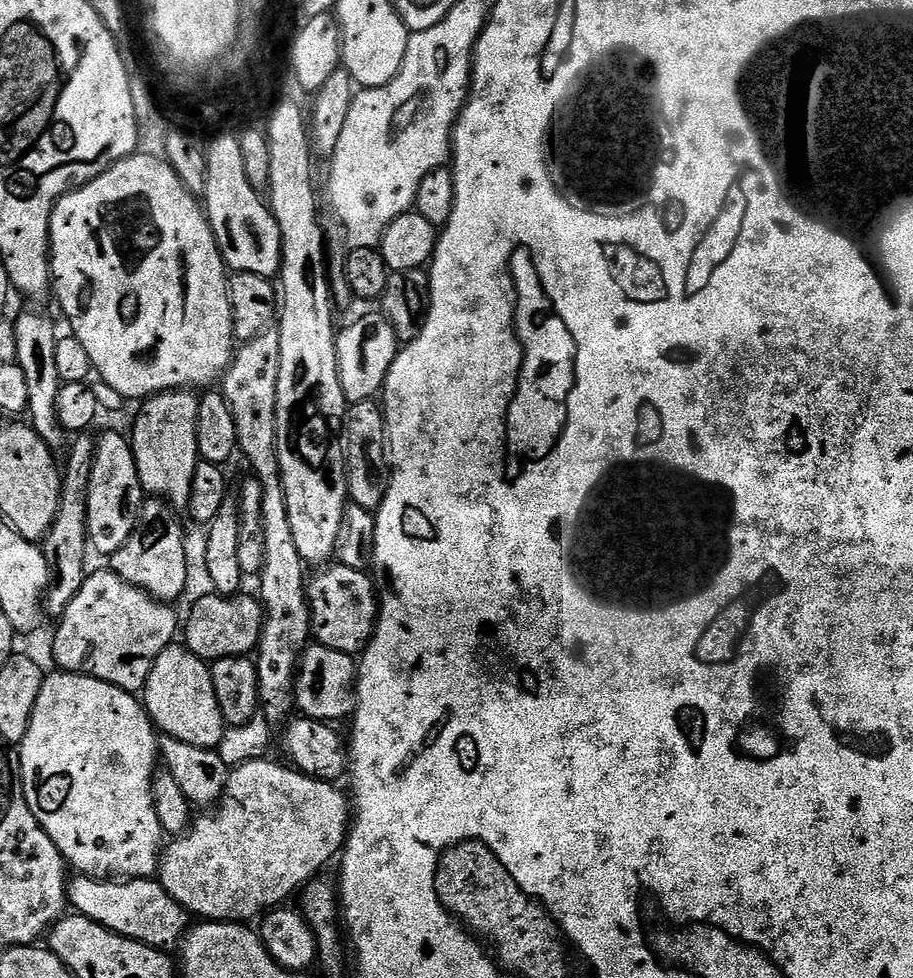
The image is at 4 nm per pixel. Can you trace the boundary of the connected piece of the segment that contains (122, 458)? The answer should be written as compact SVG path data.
M108 432L99 437L88 491L88 542L91 551L111 558L135 534L145 503L146 493L138 478L138 466L129 437L120 432Z

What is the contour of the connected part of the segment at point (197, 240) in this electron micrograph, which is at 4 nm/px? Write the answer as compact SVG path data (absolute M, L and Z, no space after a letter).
M133 154L107 168L102 175L90 183L74 188L60 199L52 211L50 222L50 259L52 261L51 291L56 292L56 300L68 319L71 335L82 342L86 354L90 354L95 375L103 383L114 386L118 394L129 401L143 401L145 398L159 396L162 392L177 390L207 389L221 379L231 368L234 353L238 347L234 330L232 303L228 297L229 269L226 267L222 254L218 250L218 242L212 233L212 223L208 221L205 209L188 187L178 178L175 170L169 166L167 159L156 156L140 156Z

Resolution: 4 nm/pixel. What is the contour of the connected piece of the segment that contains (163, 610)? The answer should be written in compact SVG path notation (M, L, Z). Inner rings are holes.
M110 570L104 572L93 571L91 574L85 575L84 585L78 590L78 594L74 594L74 598L70 602L70 606L66 606L64 615L59 617L56 628L56 637L52 640L52 656L56 659L55 667L61 672L77 672L83 676L93 676L107 684L118 686L122 690L133 694L140 694L144 691L144 684L150 678L150 670L154 666L154 662L158 658L158 654L162 654L162 650L166 650L169 644L173 643L178 636L178 624L176 628L176 612L172 604L161 604L160 601L152 596L146 595L142 590L138 590L134 586L130 586L130 582L122 582L122 578L118 578L118 574L114 574Z

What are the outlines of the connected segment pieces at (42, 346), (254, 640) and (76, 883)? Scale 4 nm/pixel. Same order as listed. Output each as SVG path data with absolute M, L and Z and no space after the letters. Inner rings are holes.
M24 312L14 320L16 337L18 338L18 354L16 363L20 365L22 374L26 374L26 386L30 390L30 402L26 413L32 428L46 442L48 447L59 450L64 444L66 433L62 422L58 422L58 394L62 381L58 374L56 358L56 342L58 331L56 324L44 312Z
M219 594L204 596L192 608L188 625L183 625L182 640L187 648L205 662L226 657L245 656L253 653L260 643L263 629L264 608L257 597L237 594L231 597Z
M76 874L68 886L68 903L79 915L101 924L106 930L161 950L171 949L171 944L179 945L190 928L190 913L166 894L156 878L98 880L94 876Z

